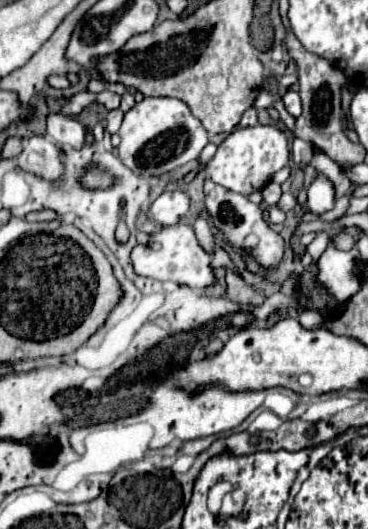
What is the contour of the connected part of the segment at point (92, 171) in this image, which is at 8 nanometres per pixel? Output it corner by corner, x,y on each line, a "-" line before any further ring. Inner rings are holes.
89,165
89,171
81,175
81,185
85,189
109,189
113,185
113,177
99,169
99,165

